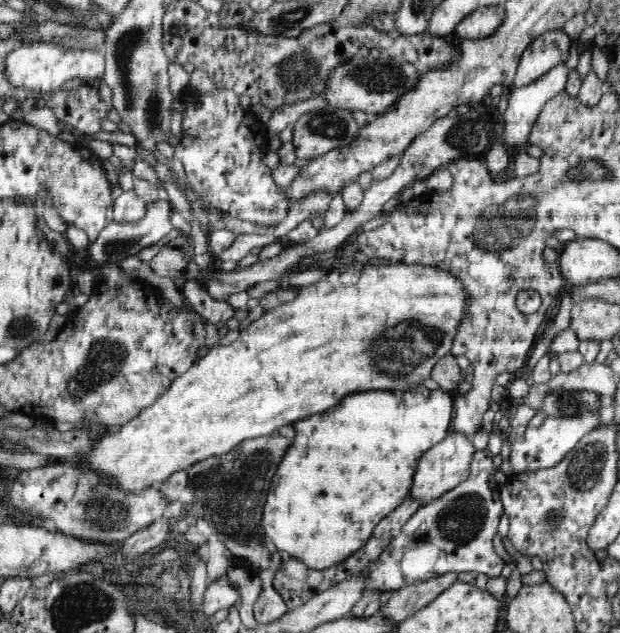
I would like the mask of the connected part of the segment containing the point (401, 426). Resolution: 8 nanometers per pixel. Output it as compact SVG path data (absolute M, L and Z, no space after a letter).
M422 384L417 387L412 387L409 391L359 391L347 395L341 403L323 413L310 415L307 419L301 419L293 423L295 427L295 436L291 447L285 451L283 461L279 463L275 475L269 487L268 496L262 509L262 526L263 537L262 542L269 545L273 550L278 550L284 556L288 555L298 559L307 567L312 567L315 570L325 570L327 567L335 567L343 559L347 559L349 555L353 555L357 549L371 539L373 527L385 519L385 515L395 511L397 507L407 499L411 485L413 485L413 475L417 471L417 465L421 456L436 443L447 437L451 432L453 417L453 397L449 391L441 389L431 384Z

